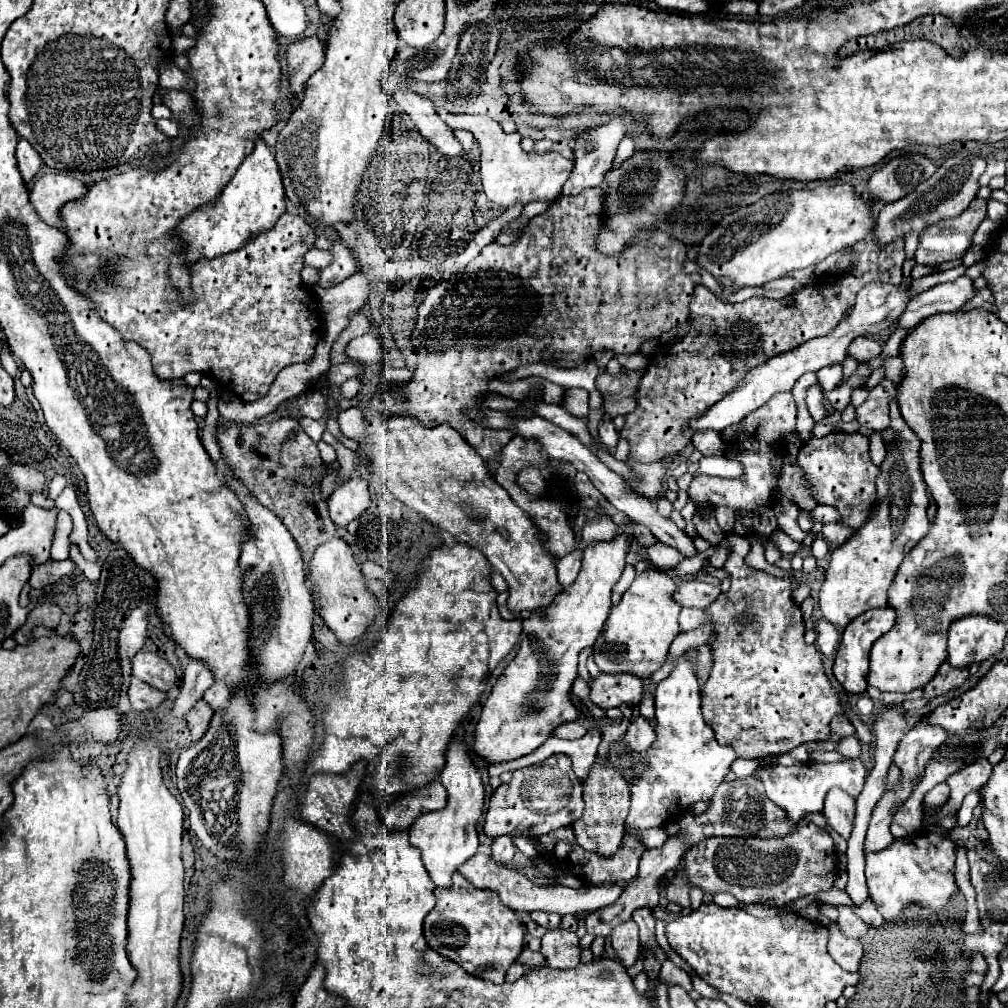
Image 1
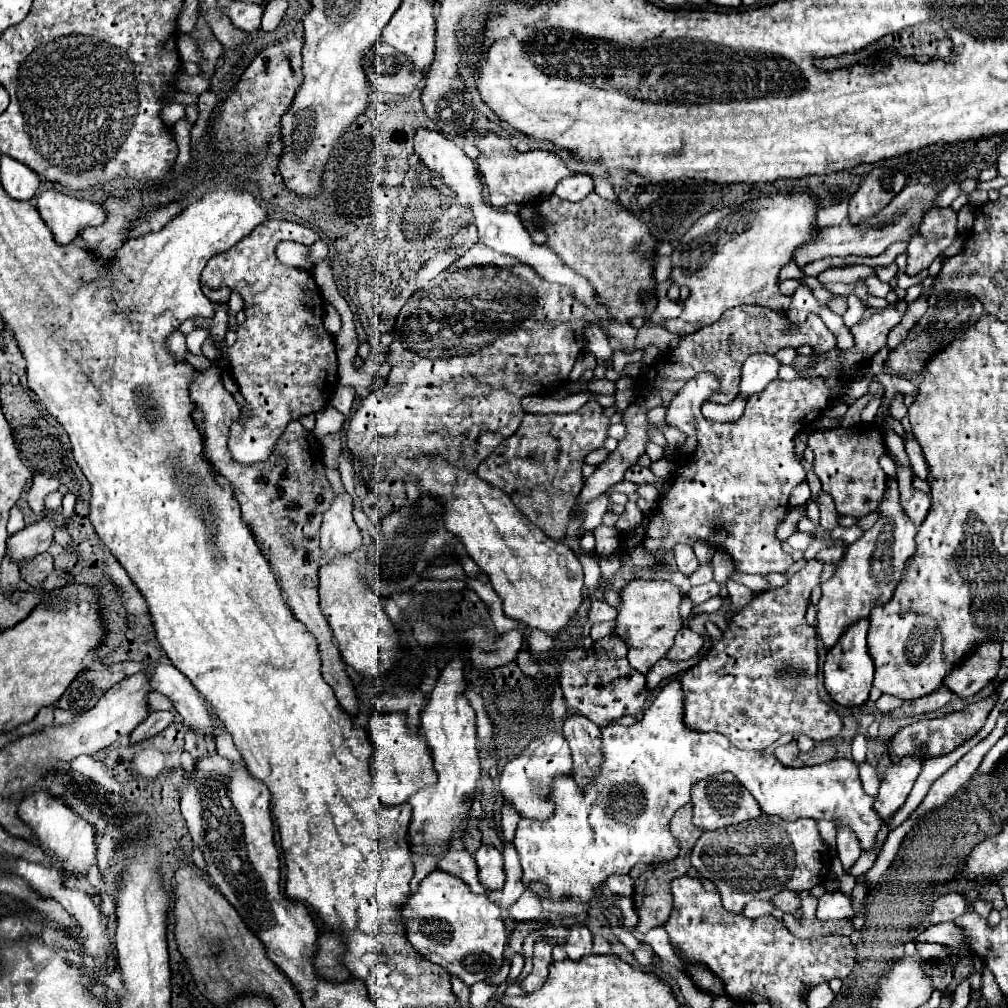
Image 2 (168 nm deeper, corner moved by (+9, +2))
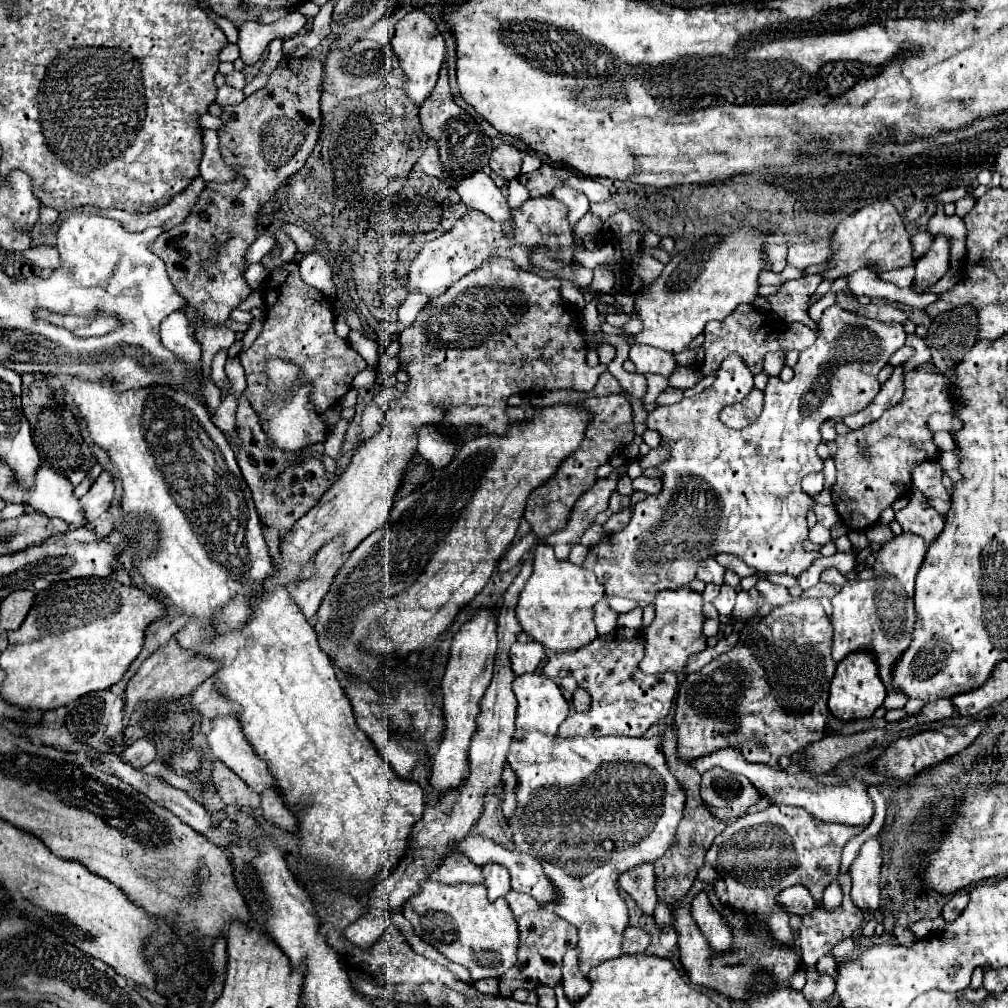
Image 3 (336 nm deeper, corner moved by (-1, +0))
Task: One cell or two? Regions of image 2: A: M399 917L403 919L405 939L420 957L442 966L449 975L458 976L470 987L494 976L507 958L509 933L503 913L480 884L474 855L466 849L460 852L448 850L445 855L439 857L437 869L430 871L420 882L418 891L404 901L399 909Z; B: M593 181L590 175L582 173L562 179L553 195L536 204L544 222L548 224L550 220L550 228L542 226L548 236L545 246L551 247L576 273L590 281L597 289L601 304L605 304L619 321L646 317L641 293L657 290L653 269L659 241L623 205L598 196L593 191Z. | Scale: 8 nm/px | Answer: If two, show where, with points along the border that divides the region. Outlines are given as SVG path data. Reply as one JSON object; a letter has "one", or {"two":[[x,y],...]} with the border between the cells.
{"A":{"two":[[437,869],[460,878],[474,893],[487,893]]},"B":{"two":[[593,191],[577,201],[569,201],[555,194],[553,195]]}}

